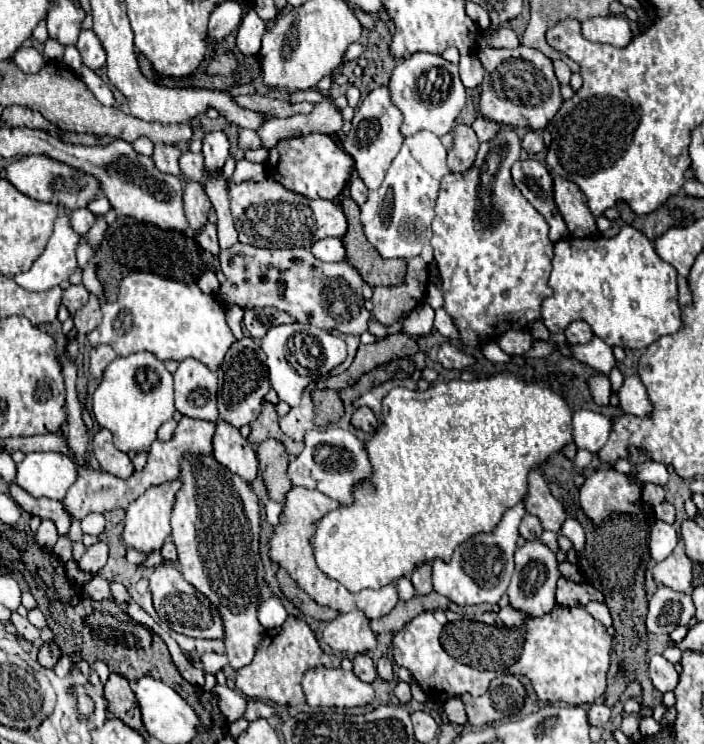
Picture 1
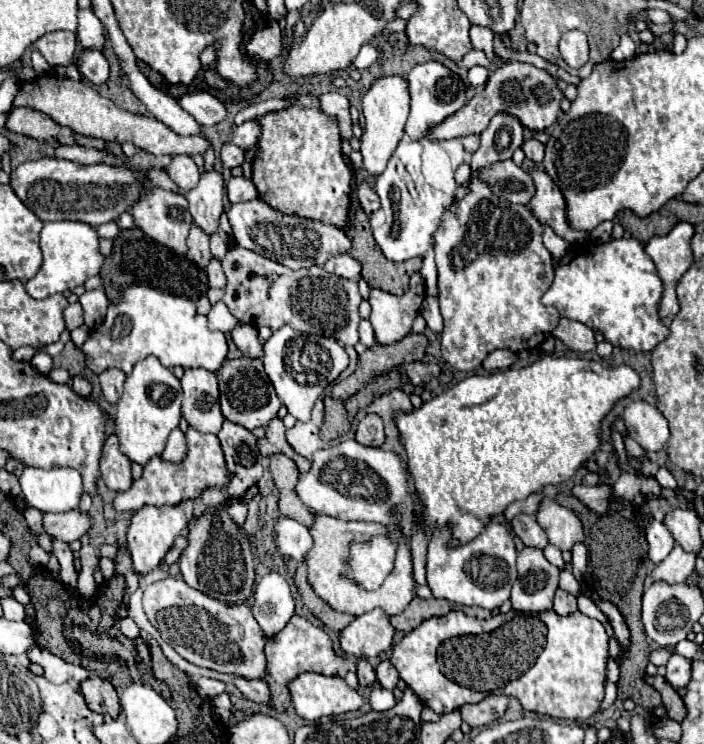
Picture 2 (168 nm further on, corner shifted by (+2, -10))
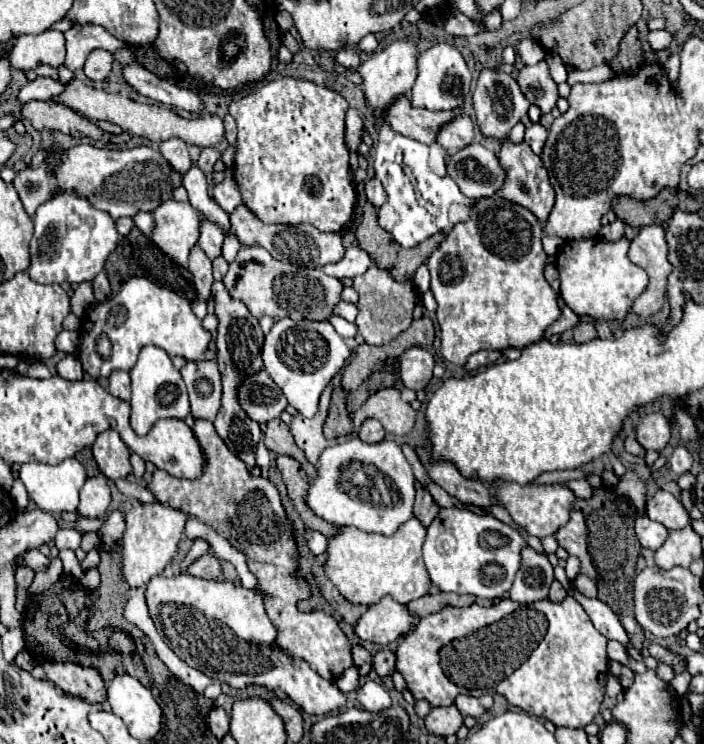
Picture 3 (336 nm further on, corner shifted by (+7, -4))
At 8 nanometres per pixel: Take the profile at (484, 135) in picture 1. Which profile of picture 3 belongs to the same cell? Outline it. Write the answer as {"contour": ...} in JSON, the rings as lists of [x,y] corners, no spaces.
{"contour":[[[460,114],[440,130],[438,144],[442,144],[450,152],[456,152],[468,146],[472,138],[474,138],[474,124],[468,114]]]}

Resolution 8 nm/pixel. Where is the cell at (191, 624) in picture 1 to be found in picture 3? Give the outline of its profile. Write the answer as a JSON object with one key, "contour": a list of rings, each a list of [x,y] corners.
{"contour":[[[158,574],[146,586],[146,604],[154,620],[162,620],[168,646],[188,666],[234,688],[258,684],[284,692],[306,714],[328,714],[346,704],[346,694],[336,682],[320,678],[306,660],[290,658],[276,644],[272,626],[260,596],[224,580],[200,580],[190,574],[166,578]]]}

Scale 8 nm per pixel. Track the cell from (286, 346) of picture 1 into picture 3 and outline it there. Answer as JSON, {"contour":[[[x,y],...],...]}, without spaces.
{"contour":[[[290,318],[276,320],[272,330],[264,338],[262,360],[264,370],[280,386],[288,404],[296,408],[306,418],[312,418],[318,412],[318,398],[334,374],[350,358],[350,348],[338,336],[330,322],[294,322]]]}

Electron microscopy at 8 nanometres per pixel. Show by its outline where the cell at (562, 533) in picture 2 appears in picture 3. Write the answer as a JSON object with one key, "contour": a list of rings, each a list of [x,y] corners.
{"contour":[[[572,510],[570,520],[564,526],[560,526],[560,530],[556,530],[554,538],[558,540],[558,544],[568,554],[574,554],[574,556],[580,558],[582,574],[586,574],[586,576],[590,576],[592,580],[598,582],[598,574],[596,574],[596,570],[592,566],[592,560],[590,560],[590,554],[586,550],[586,524],[584,524],[582,512]]]}

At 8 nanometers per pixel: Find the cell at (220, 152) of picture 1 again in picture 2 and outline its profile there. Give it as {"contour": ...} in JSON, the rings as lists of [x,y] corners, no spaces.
{"contour":[[[203,172],[199,184],[187,192],[189,212],[193,222],[207,234],[215,234],[219,228],[219,218],[223,212],[225,182],[219,172]]]}

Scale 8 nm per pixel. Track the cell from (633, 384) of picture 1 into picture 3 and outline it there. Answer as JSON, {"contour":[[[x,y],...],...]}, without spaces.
{"contour":[[[660,412],[642,414],[636,424],[636,440],[646,450],[660,452],[670,442],[670,420]]]}

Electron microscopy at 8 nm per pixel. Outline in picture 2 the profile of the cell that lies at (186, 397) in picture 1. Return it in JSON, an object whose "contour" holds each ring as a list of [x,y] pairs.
{"contour":[[[205,368],[185,370],[181,378],[183,386],[183,418],[191,428],[199,432],[217,434],[223,424],[221,404],[219,404],[219,386],[215,372]]]}

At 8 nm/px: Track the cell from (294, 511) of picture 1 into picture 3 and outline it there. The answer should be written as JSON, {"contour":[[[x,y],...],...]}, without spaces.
{"contour":[[[416,518],[404,522],[404,526],[400,526],[392,536],[362,532],[354,526],[338,526],[336,534],[328,538],[328,560],[322,570],[338,592],[352,604],[372,606],[382,596],[392,596],[396,602],[408,604],[410,600],[424,596],[430,586],[422,560],[424,536],[426,528]]]}

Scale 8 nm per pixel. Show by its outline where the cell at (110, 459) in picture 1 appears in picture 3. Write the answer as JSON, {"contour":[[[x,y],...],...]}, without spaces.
{"contour":[[[116,430],[102,432],[92,446],[92,454],[94,454],[94,460],[100,468],[100,472],[112,482],[116,482],[120,478],[126,478],[132,470],[130,460],[128,460],[130,450],[122,442],[122,438]]]}

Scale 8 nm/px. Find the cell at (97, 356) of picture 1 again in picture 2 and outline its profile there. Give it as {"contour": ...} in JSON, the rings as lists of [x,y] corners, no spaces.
{"contour":[[[111,368],[111,370],[105,370],[103,374],[99,374],[99,384],[101,384],[101,390],[105,394],[105,398],[115,406],[121,398],[121,392],[123,392],[123,382],[125,382],[125,372],[121,372],[119,368]]]}

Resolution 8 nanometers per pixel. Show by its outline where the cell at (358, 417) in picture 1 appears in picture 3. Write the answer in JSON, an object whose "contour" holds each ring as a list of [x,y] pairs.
{"contour":[[[368,418],[368,420],[362,422],[360,432],[358,432],[358,438],[364,440],[364,442],[370,442],[370,444],[382,442],[382,440],[384,440],[384,428],[382,428],[382,424],[376,422],[374,418]]]}

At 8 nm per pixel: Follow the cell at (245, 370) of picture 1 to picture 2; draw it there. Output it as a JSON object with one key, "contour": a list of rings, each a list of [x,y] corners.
{"contour":[[[235,358],[221,364],[217,370],[219,378],[219,390],[221,390],[221,408],[227,420],[233,420],[235,424],[241,424],[249,430],[267,426],[273,418],[277,418],[277,412],[281,408],[281,400],[275,394],[275,388],[269,380],[269,376],[263,370],[263,362],[257,360],[245,360]]]}

